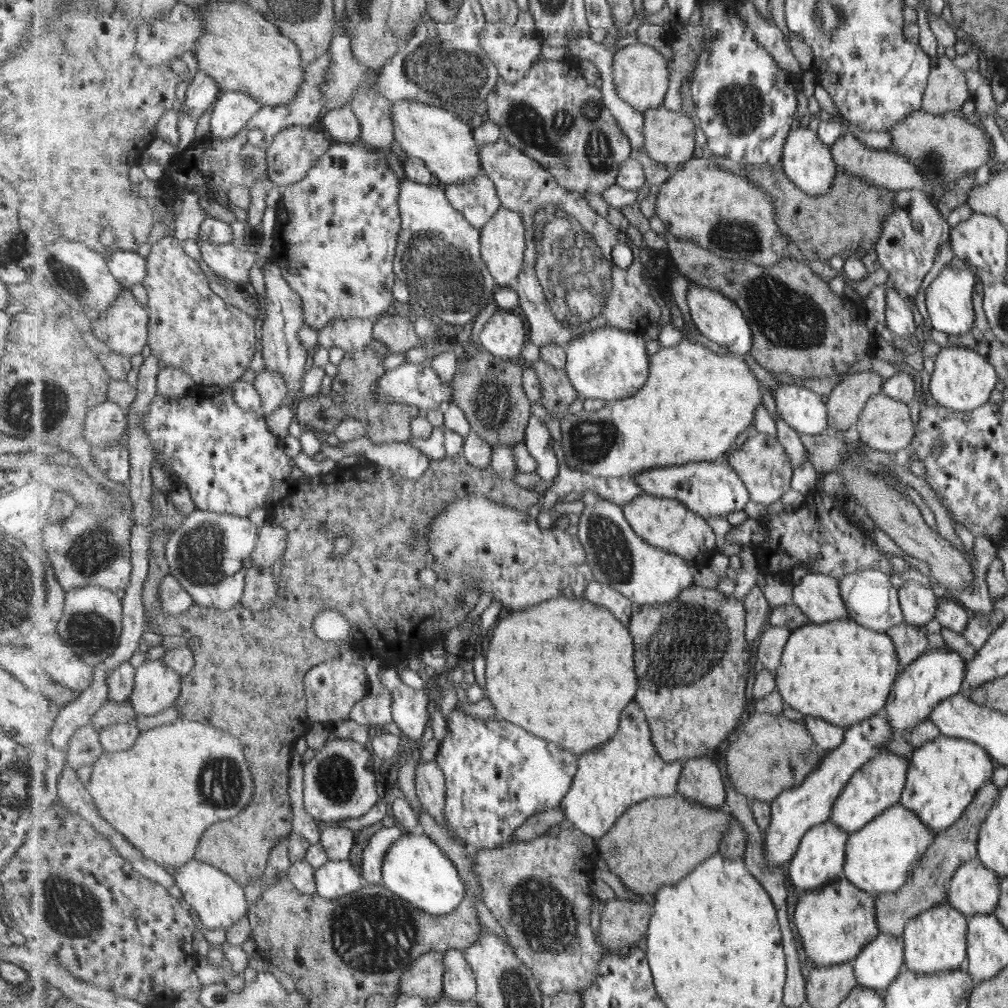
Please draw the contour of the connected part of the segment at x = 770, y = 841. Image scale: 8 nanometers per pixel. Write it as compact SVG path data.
M883 712L846 727L844 743L826 752L819 768L808 774L802 785L784 790L771 802L771 825L765 833L765 858L772 867L783 867L784 863L793 860L805 834L831 819L837 799L855 773L875 758L877 753L883 752L892 738L892 727Z

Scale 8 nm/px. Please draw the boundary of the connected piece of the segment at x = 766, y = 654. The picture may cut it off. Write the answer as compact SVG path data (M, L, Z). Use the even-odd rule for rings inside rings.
M770 626L764 631L756 645L754 656L764 665L765 669L776 673L791 633L792 630L786 627Z

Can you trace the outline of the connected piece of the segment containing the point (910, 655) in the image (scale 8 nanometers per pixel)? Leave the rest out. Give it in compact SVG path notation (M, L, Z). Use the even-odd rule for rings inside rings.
M901 622L888 628L884 633L893 639L901 666L911 664L926 652L927 642L925 642L923 632L919 632L919 628Z

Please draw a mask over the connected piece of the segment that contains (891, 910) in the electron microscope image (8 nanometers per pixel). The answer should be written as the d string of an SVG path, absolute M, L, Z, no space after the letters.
M990 780L981 785L979 792L972 798L963 816L945 829L936 834L932 845L925 850L919 864L911 873L909 881L896 893L885 893L878 897L879 920L877 926L881 934L901 937L905 925L924 910L931 910L939 903L947 903L949 891L949 879L956 874L964 862L972 861L976 857L977 838L979 838L980 826L984 824L988 811L999 798L999 786Z

